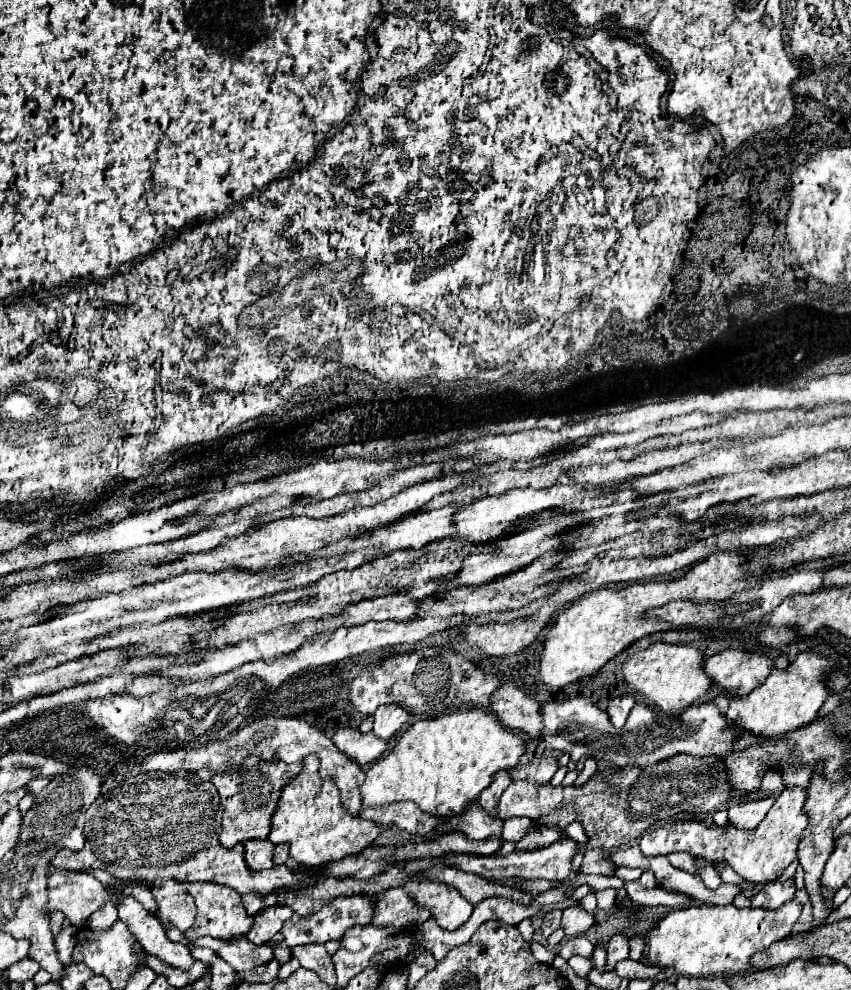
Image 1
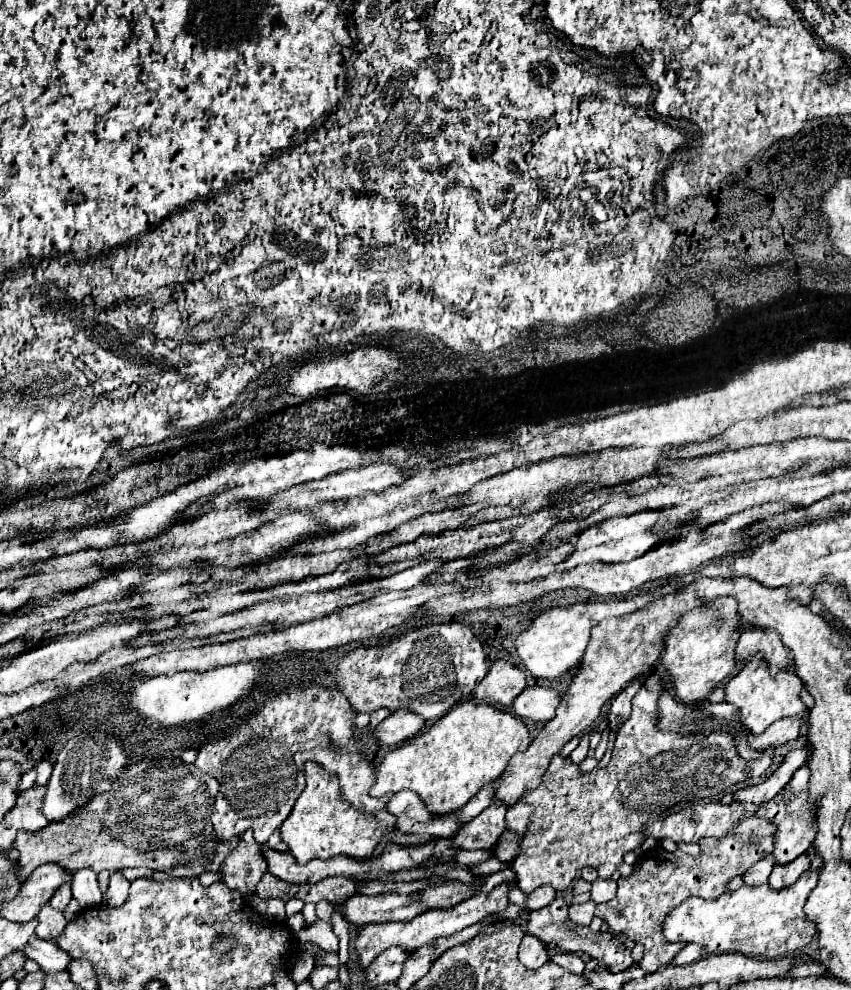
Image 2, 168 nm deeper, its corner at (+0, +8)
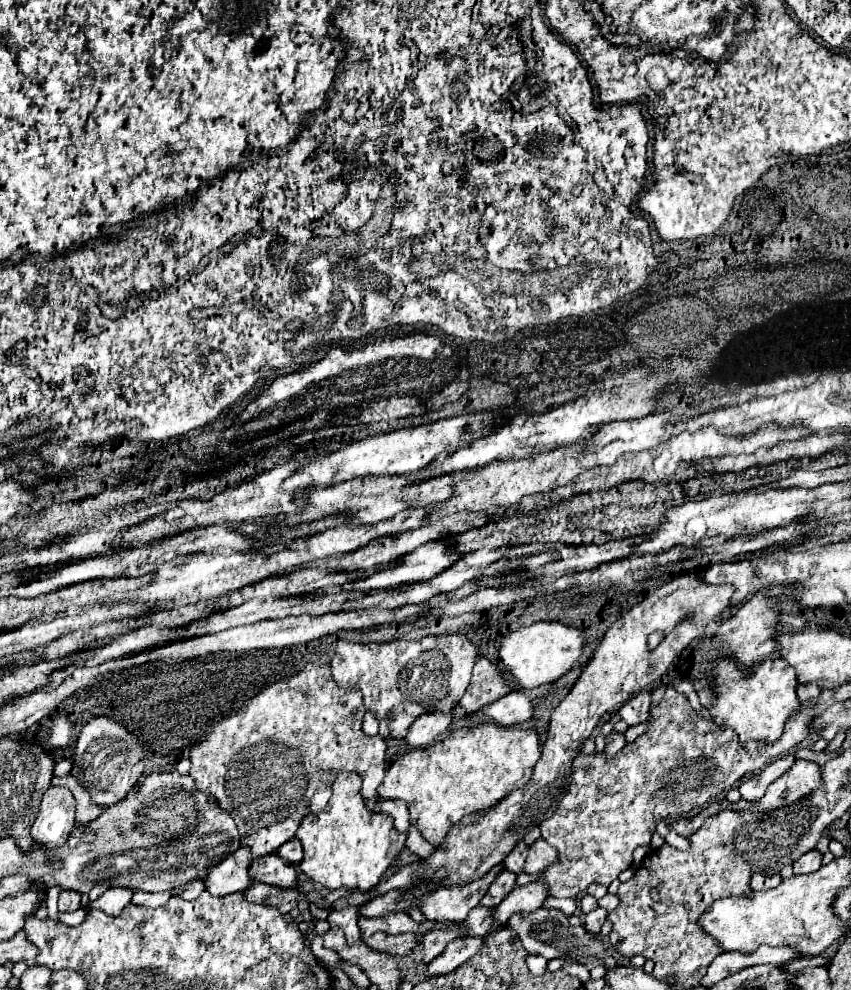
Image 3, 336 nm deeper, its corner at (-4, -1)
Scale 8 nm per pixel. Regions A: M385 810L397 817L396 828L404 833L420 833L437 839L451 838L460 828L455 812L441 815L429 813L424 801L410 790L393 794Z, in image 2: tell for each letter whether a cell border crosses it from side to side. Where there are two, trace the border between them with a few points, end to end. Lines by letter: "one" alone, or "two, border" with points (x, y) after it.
A: one

